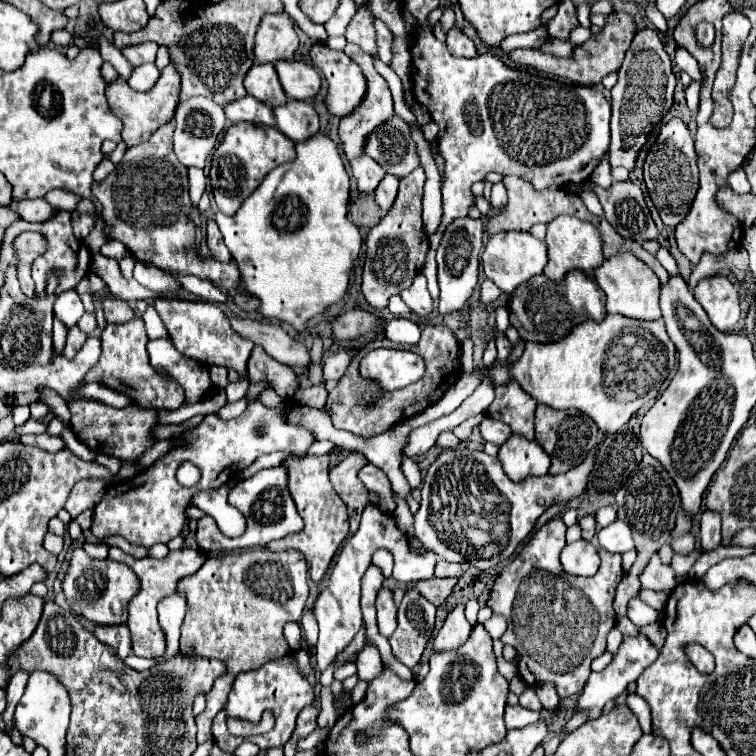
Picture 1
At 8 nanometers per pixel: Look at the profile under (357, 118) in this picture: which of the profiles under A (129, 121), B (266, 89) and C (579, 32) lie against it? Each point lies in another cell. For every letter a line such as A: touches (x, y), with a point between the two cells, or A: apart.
A: apart
B: apart
C: apart

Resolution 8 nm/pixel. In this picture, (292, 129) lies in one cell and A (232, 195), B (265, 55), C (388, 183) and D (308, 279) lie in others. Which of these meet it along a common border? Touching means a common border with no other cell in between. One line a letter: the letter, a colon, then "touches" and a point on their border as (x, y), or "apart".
A: touches (284, 134)
B: apart
C: apart
D: touches (306, 139)

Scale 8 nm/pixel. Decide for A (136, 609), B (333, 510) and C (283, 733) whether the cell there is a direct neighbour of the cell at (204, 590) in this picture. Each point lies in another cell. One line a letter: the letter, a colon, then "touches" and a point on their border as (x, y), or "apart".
A: touches (190, 574)
B: touches (294, 549)
C: touches (232, 684)

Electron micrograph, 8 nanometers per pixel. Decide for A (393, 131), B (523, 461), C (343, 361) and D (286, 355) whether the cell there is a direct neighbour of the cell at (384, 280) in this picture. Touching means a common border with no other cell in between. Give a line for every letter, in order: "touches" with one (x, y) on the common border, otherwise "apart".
A: touches (410, 172)
B: apart
C: apart
D: apart

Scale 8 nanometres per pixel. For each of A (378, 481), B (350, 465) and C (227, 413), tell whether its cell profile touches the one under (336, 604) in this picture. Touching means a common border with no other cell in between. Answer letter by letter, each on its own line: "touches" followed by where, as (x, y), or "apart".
A: touches (381, 511)
B: touches (360, 519)
C: apart

